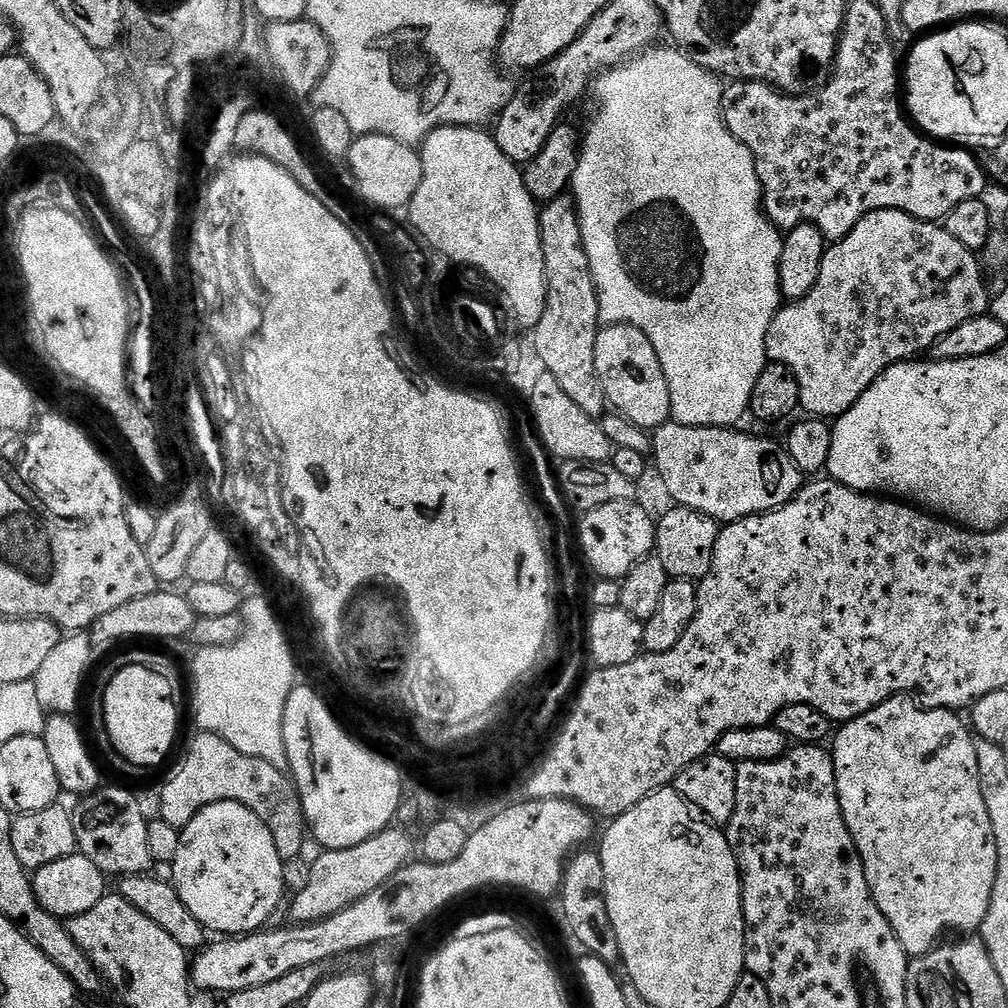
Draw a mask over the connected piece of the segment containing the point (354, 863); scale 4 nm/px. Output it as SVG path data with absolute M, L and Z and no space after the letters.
M389 826L383 832L372 836L358 846L342 850L324 850L320 859L307 873L308 881L304 889L291 897L291 919L296 924L313 924L316 920L328 920L334 914L346 910L354 902L361 900L370 890L378 890L414 856L414 840L400 827Z

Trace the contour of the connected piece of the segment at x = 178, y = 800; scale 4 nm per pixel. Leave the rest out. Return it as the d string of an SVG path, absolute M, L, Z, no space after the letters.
M197 731L195 735L185 746L184 753L175 757L176 765L169 770L160 788L159 819L182 830L206 806L214 802L238 802L254 810L254 814L266 822L266 830L274 837L274 846L278 846L283 860L298 861L306 838L306 821L300 791L291 775L283 767L270 766L270 762L262 762L262 758L234 750L234 746L218 734Z

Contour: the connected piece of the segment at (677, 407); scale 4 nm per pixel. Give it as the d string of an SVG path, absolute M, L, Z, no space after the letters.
M653 46L639 53L639 55L627 61L623 66L607 69L596 77L590 89L590 96L596 99L596 113L592 116L592 125L589 126L588 132L586 128L582 136L580 157L578 158L578 166L574 170L574 178L570 185L570 196L576 206L576 216L580 219L580 233L582 234L582 242L586 250L588 269L598 294L598 310L600 311L601 325L632 324L638 330L642 330L642 334L646 334L646 338L650 338L650 346L654 346L654 354L658 354L658 362L662 362L662 374L666 374L666 386L670 386L671 419L675 423L685 424L686 426L702 426L703 428L731 428L739 425L738 422L743 418L744 412L746 416L746 413L749 411L748 403L754 394L754 382L758 382L758 374L762 374L765 364L769 363L768 355L766 354L766 334L770 330L770 322L782 307L780 283L778 282L778 258L782 258L784 236L781 229L773 226L764 214L760 179L758 178L758 170L754 166L754 158L750 154L750 150L745 144L738 142L738 138L734 138L734 134L730 134L730 130L724 125L724 115L720 113L720 103L724 97L725 85L722 83L721 77L717 76L715 72L707 72L706 69L699 68L689 56L685 56L683 52L675 47L660 47Z

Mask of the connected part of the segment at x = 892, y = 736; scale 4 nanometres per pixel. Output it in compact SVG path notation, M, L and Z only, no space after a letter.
M897 694L882 702L874 710L862 714L858 718L847 721L844 728L835 733L830 744L834 774L838 786L838 802L842 806L842 814L850 834L854 838L854 846L862 858L862 866L866 870L866 882L870 886L870 894L874 902L878 902L878 910L886 914L886 922L894 926L894 934L898 934L898 942L902 942L909 957L924 956L937 947L943 932L957 928L964 934L972 934L979 929L981 922L986 918L986 910L990 910L990 894L994 890L994 878L998 866L998 850L994 830L990 826L990 814L986 814L986 802L982 798L982 786L978 778L978 754L974 754L976 740L970 731L969 725L959 720L955 711L947 708L923 706L919 708L915 699L904 694Z

